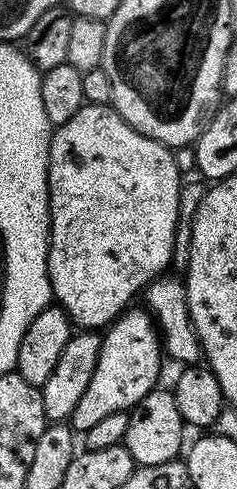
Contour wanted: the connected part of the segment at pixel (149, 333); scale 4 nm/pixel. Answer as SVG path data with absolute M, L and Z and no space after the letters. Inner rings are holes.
M130 308L125 313L130 317L130 326L120 326L111 321L109 331L102 334L102 347L96 368L92 372L92 380L88 380L88 388L84 388L80 404L76 404L68 419L75 431L90 430L93 426L100 425L109 414L133 410L140 400L144 400L144 396L148 396L148 392L159 385L158 377L162 374L162 360L164 361L163 339L160 337L159 327L146 308Z

